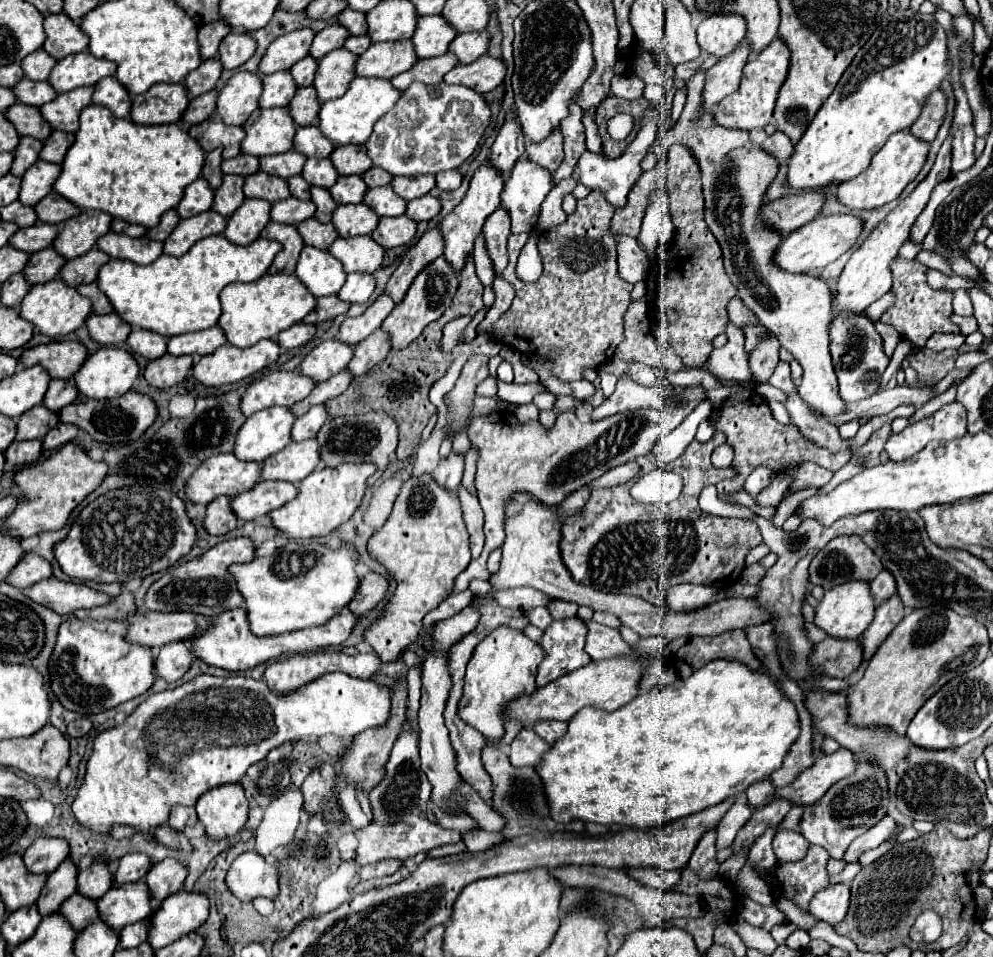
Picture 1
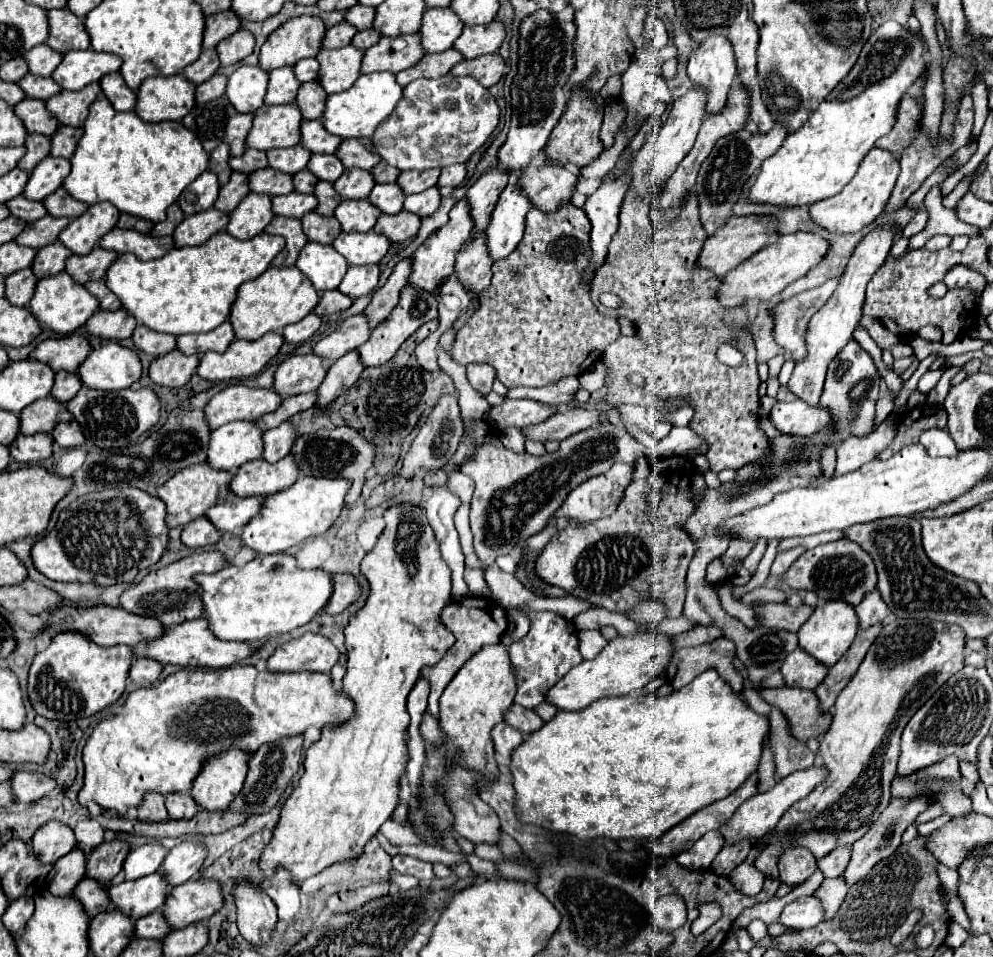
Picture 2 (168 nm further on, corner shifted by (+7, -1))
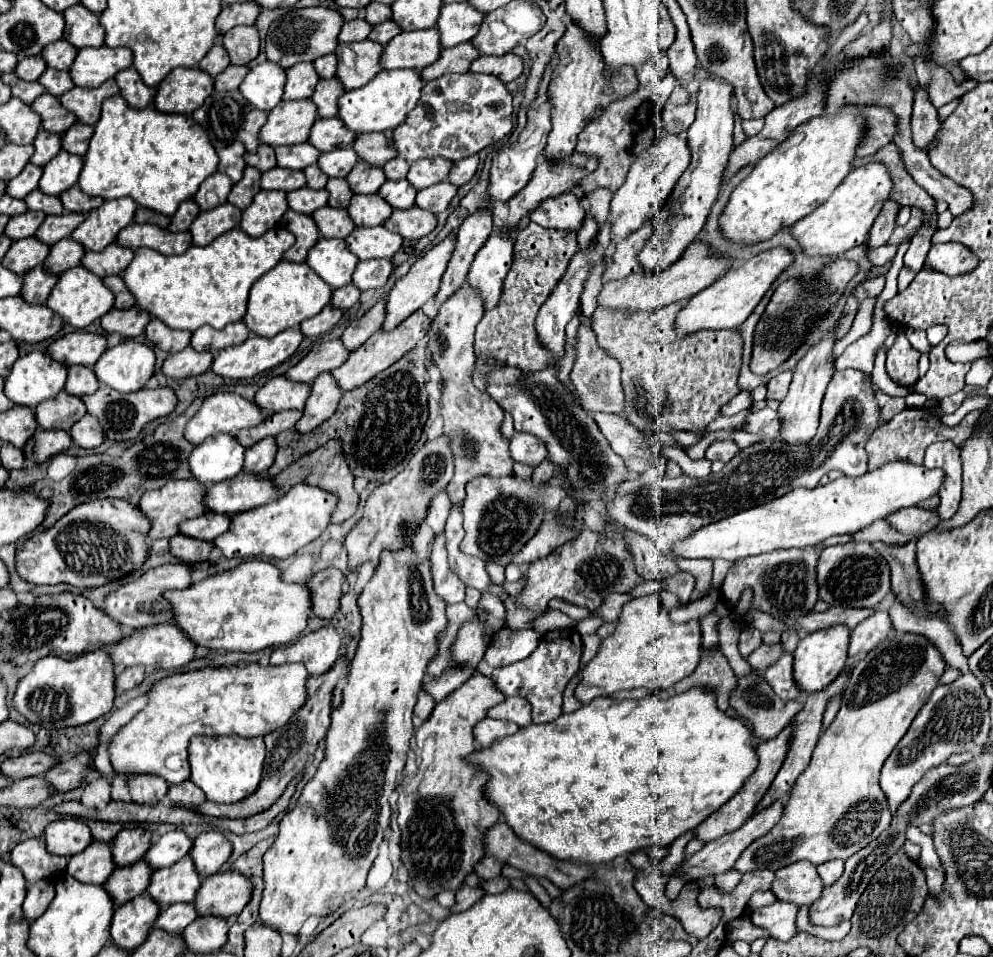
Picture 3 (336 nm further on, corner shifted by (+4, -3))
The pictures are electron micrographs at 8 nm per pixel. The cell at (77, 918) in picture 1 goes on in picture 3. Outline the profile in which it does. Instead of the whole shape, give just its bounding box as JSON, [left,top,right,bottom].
[103,859,155,907]

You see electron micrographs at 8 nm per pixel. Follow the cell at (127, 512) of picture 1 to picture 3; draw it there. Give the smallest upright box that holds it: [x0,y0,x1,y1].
[15,499,149,587]

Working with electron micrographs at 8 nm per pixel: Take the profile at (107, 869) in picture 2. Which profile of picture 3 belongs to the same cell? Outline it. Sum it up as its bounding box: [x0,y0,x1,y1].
[113,827,151,867]

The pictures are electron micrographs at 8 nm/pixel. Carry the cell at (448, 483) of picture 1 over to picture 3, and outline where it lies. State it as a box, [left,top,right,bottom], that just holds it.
[431,535,465,603]

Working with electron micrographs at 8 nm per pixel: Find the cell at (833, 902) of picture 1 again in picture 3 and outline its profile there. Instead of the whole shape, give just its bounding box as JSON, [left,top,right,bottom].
[749,903,799,941]

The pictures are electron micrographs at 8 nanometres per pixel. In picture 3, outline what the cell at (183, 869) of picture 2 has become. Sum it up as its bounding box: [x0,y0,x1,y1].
[189,831,233,877]

